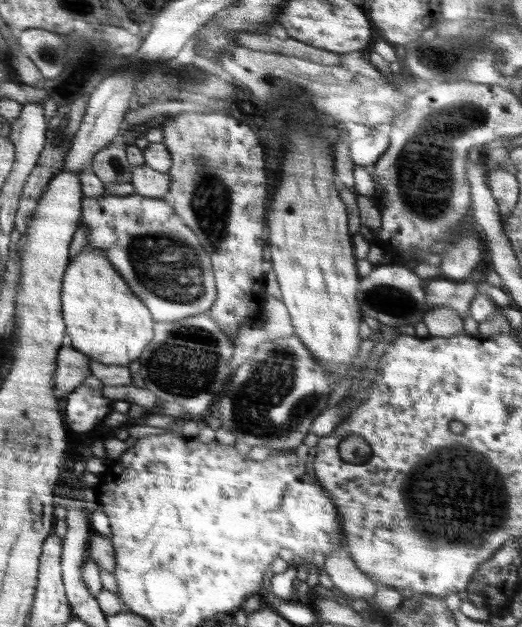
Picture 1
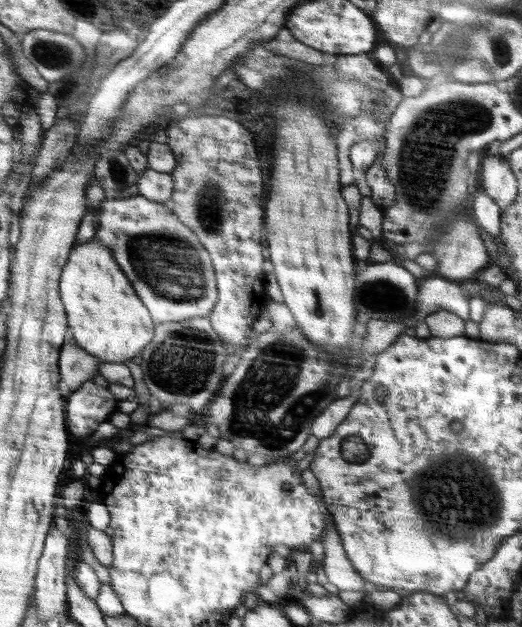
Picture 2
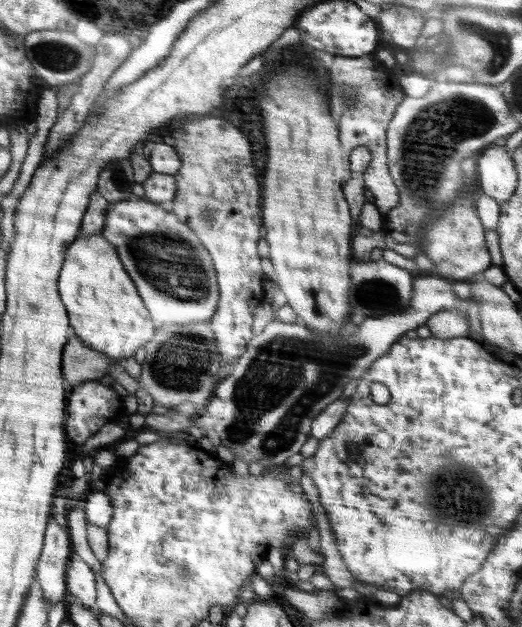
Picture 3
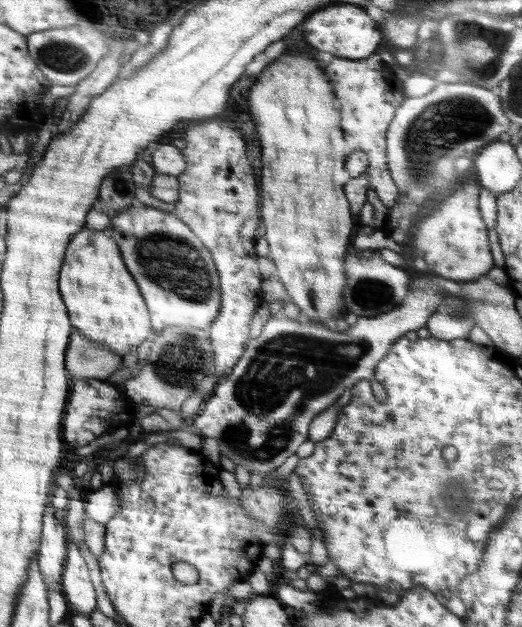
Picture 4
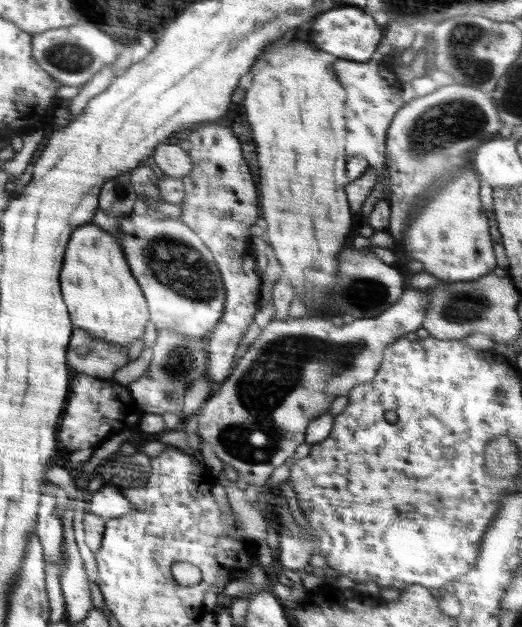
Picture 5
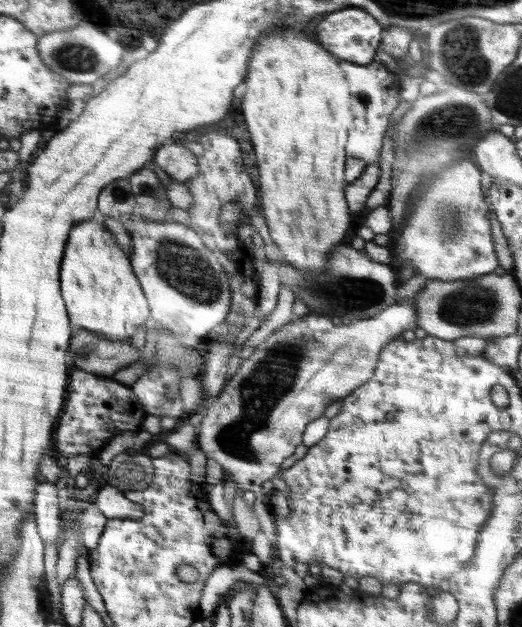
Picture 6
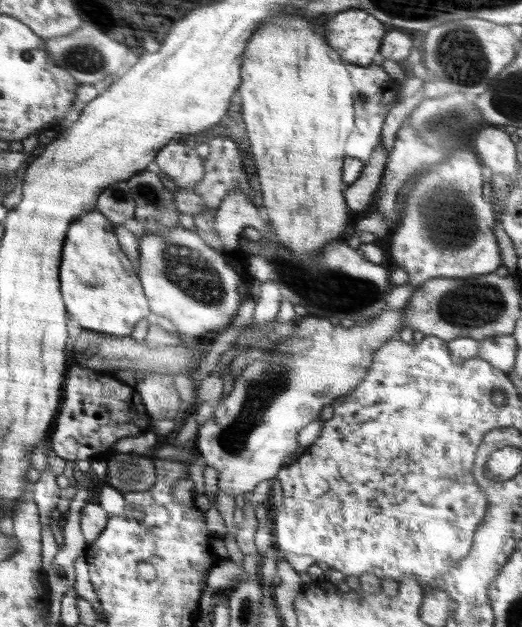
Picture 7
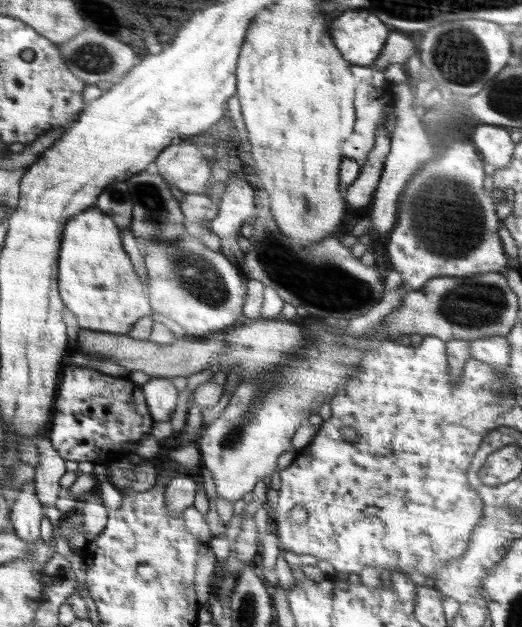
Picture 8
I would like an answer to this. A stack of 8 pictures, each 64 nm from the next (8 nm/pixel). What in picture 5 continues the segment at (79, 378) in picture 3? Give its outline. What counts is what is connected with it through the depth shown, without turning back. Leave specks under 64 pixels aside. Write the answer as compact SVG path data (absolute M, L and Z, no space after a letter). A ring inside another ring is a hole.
M77 329L72 333L71 347L68 348L68 364L74 374L89 375L111 380L114 372L129 363L127 350L102 342L96 337Z

